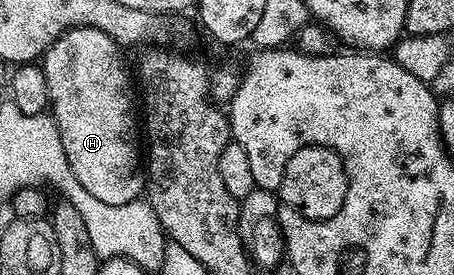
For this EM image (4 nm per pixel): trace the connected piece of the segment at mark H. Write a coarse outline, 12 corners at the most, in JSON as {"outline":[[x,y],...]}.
{"outline":[[73,28],[45,51],[49,108],[83,190],[142,199],[122,49]]}

